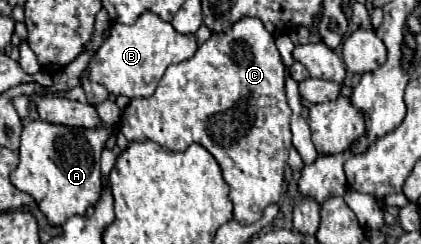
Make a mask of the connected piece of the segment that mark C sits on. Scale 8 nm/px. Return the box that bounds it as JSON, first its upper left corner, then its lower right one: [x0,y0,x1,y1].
[120,17,292,225]

